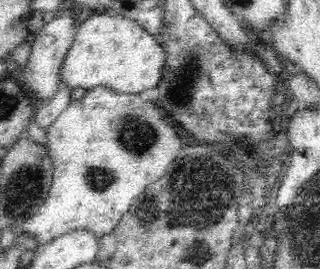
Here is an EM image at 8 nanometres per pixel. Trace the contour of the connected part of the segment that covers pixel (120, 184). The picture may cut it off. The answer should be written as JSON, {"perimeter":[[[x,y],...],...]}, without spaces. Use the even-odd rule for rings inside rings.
{"perimeter":[[[100,86],[87,90],[86,95],[71,104],[46,129],[48,148],[54,168],[54,184],[40,210],[22,224],[19,233],[31,236],[38,244],[45,243],[54,237],[74,228],[90,228],[90,231],[99,238],[108,232],[114,231],[122,214],[130,208],[132,200],[160,176],[164,176],[168,164],[176,160],[180,150],[184,147],[184,140],[172,124],[168,124],[164,110],[154,106],[154,102],[143,102],[139,94],[120,93],[112,86]],[[96,174],[106,176],[108,182],[102,188],[94,188],[90,184],[92,176]]]}

